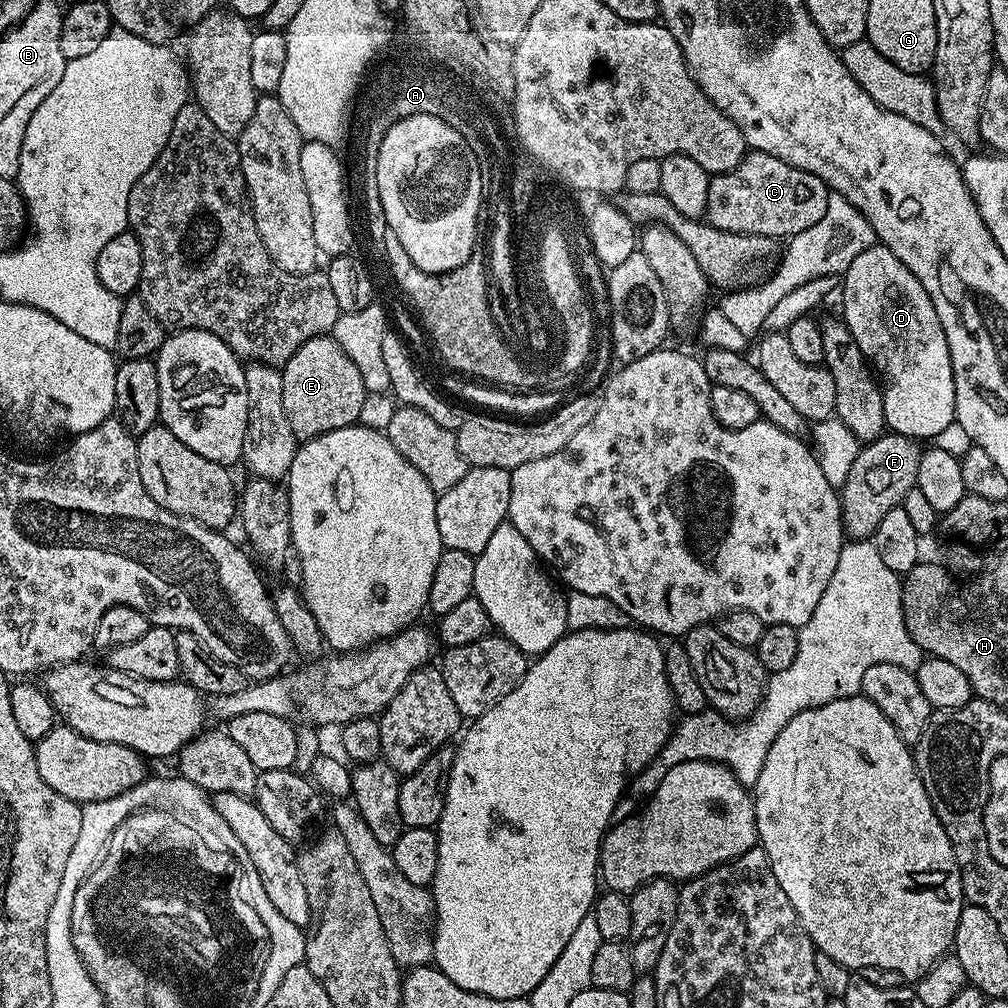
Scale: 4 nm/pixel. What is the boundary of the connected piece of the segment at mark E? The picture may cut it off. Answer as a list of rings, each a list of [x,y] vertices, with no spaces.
[[[331,335],[310,338],[298,346],[290,362],[282,366],[282,406],[286,409],[290,430],[294,430],[297,441],[313,440],[322,434],[330,434],[330,430],[342,430],[357,423],[362,414],[362,402],[367,396],[368,391],[362,382],[362,374],[358,374],[358,366],[346,358],[346,352]]]

